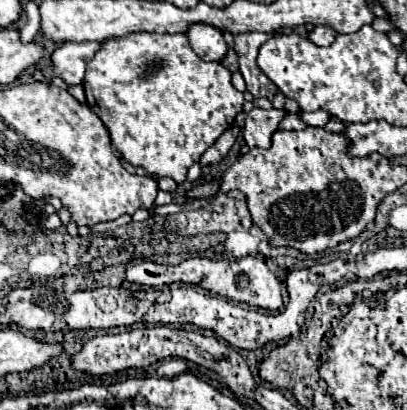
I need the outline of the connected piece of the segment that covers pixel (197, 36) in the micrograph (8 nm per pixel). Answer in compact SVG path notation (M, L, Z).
M191 25L187 31L191 49L203 59L203 61L221 61L227 53L227 43L223 39L223 33L211 25Z

